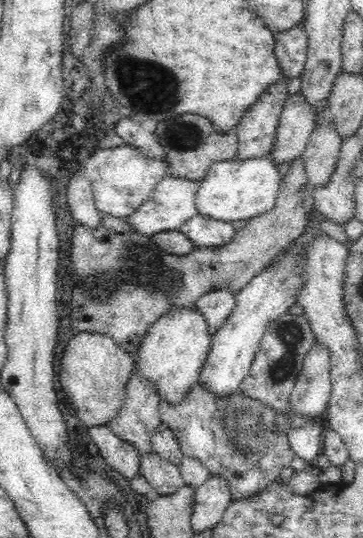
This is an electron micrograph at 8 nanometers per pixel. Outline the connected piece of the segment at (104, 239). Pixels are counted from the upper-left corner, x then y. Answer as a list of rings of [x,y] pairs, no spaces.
[[[296,157],[290,164],[287,173],[282,176],[282,185],[274,207],[245,220],[245,225],[235,230],[228,244],[220,246],[196,247],[183,256],[175,256],[160,249],[151,236],[138,233],[127,218],[102,214],[100,225],[88,227],[74,223],[71,235],[70,276],[73,282],[72,327],[74,331],[98,331],[110,336],[127,352],[135,353],[139,349],[142,338],[148,328],[165,313],[178,307],[192,307],[196,300],[212,289],[225,287],[238,293],[256,273],[264,267],[272,265],[272,261],[286,251],[288,245],[294,243],[304,233],[307,211],[303,204],[308,178],[305,163],[301,157]]]

